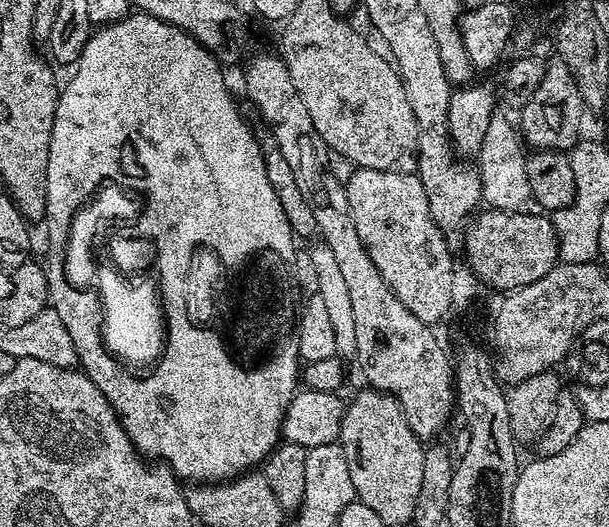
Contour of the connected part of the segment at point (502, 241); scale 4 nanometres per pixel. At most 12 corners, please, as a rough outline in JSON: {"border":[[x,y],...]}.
{"border":[[482,209],[465,224],[479,284],[501,293],[559,262],[545,214]]}

